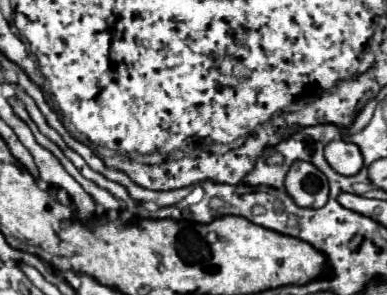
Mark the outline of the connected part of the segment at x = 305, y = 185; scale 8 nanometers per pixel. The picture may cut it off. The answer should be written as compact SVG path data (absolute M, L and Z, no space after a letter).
M294 161L286 175L286 191L300 207L324 207L328 201L328 179L308 161Z

